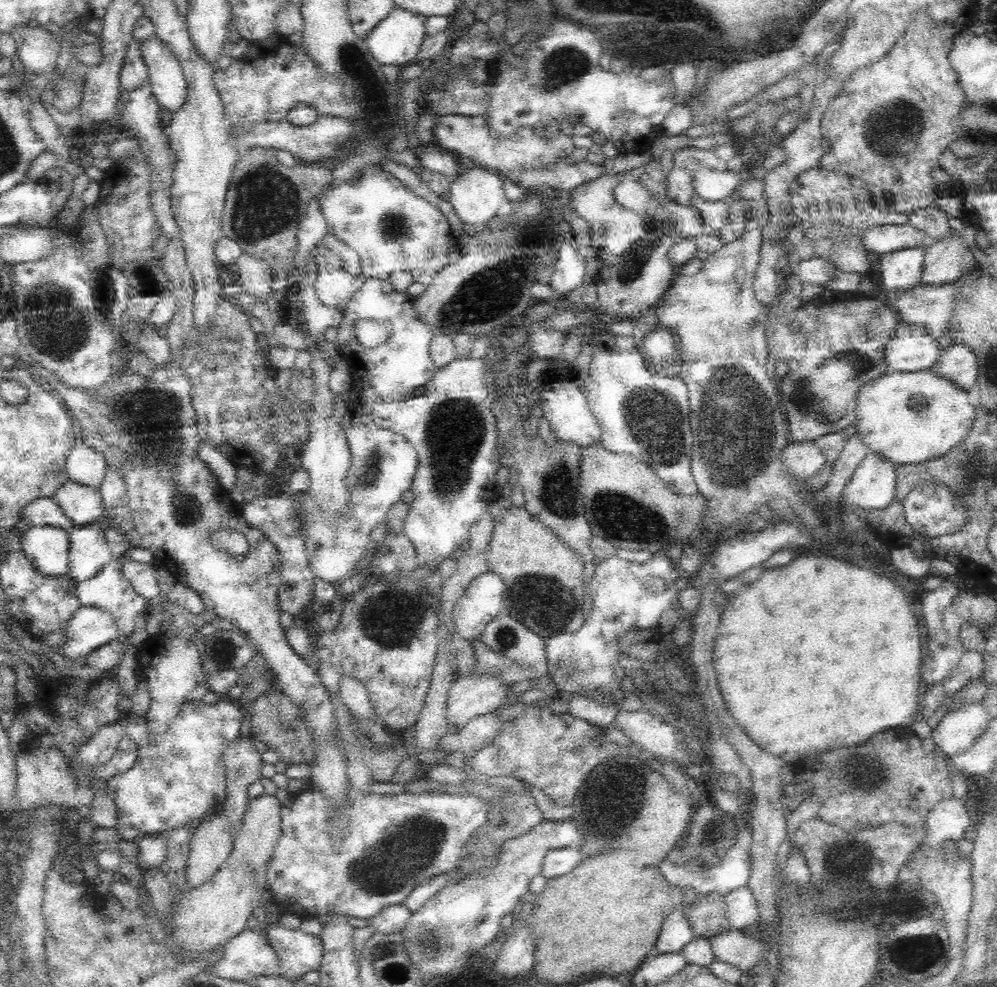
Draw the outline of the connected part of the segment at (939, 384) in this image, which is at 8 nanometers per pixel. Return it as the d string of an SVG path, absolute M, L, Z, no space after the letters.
M930 370L919 372L889 371L887 374L862 384L857 390L856 433L865 447L892 464L920 464L932 458L944 456L966 436L976 416L976 407L970 403L968 390L950 383Z

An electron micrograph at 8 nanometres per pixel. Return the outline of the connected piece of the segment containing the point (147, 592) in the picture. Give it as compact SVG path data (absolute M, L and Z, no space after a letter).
M132 559L122 562L122 572L134 590L147 601L160 596L158 582L154 575L156 566L151 563L136 562Z

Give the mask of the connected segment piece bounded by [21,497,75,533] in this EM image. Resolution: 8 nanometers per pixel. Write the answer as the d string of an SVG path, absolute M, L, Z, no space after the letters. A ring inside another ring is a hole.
M53 497L37 498L24 507L21 517L28 527L32 526L50 526L58 527L70 533L75 526L69 518L62 512L62 509L56 504Z

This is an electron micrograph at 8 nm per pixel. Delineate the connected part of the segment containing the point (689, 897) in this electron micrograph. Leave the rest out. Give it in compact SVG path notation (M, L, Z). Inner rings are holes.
M688 887L682 888L685 900L664 919L655 944L655 953L680 953L686 943L695 937L690 923L684 916L684 907L686 903L694 901L698 894Z

